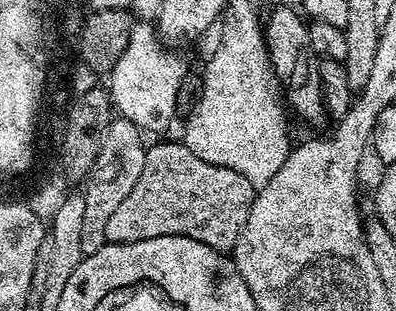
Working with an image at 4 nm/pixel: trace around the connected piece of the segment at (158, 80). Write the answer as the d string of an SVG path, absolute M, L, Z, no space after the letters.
M132 23L129 46L125 46L125 54L113 66L110 84L114 111L147 134L165 131L171 120L176 119L177 90L185 75L182 58L175 52L166 52L159 45L156 29L152 25L151 28L147 24Z

